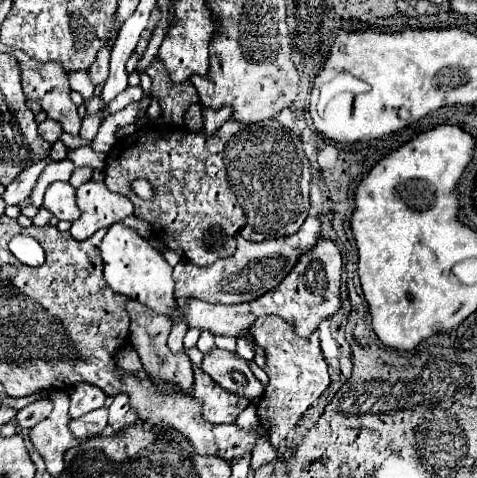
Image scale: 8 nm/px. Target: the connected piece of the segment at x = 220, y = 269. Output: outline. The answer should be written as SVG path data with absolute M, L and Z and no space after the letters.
M311 212L295 236L267 240L267 242L249 242L241 236L237 238L237 252L227 260L217 260L207 268L199 268L189 260L181 260L173 270L175 280L175 296L179 306L183 308L189 298L197 298L213 304L241 304L251 302L265 292L273 290L281 280L291 272L297 264L301 252L309 252L319 240L319 218Z

